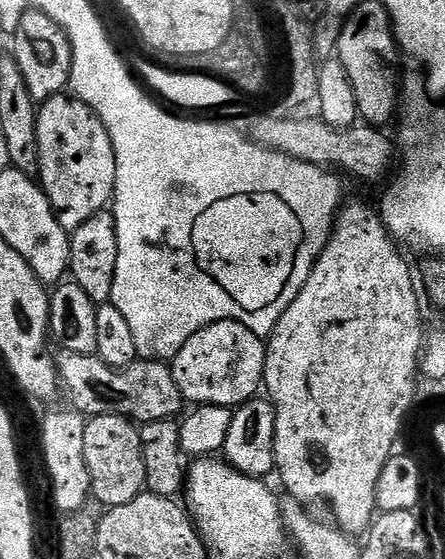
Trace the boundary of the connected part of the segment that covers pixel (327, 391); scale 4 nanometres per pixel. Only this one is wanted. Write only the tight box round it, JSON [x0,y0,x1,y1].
[263,202,425,537]

